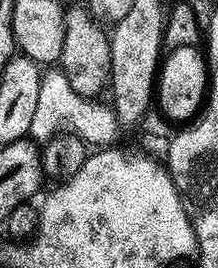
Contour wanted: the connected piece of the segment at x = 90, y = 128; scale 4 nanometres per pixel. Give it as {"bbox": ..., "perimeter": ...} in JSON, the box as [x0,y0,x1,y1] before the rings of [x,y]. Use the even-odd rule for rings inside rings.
{"bbox":[30,69,119,147],"perimeter":[[[51,69],[41,77],[40,96],[37,97],[36,112],[30,123],[30,136],[38,142],[46,142],[56,132],[65,128],[74,129],[82,140],[93,147],[110,146],[119,130],[119,122],[114,110],[108,104],[99,103],[100,100],[79,95],[69,82],[62,70]]]}

